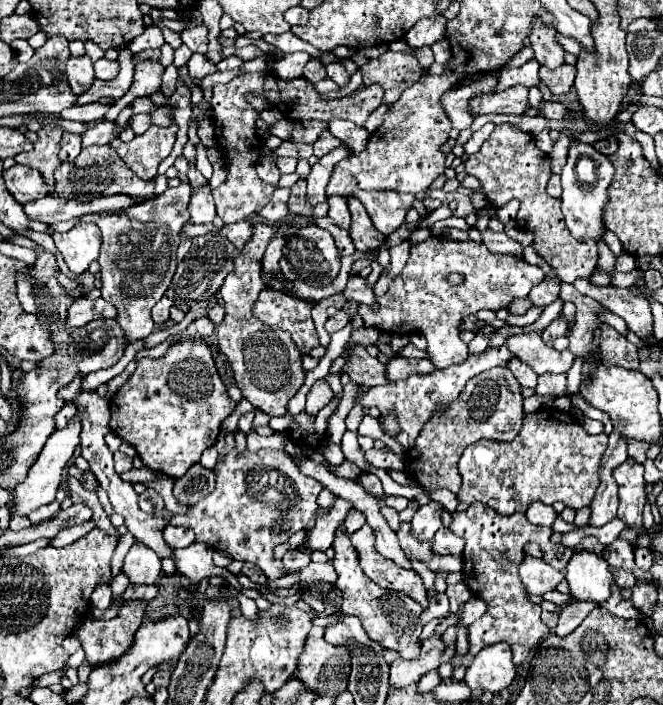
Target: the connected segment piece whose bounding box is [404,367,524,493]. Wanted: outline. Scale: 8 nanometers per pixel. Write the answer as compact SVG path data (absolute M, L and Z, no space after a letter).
M494 367L480 373L478 377L472 377L464 387L462 397L458 397L458 401L452 401L446 413L436 413L424 425L414 449L410 449L410 453L404 457L406 471L426 489L444 487L452 493L458 493L460 473L456 465L464 449L482 437L494 441L512 441L522 429L522 403L522 387L518 381L514 381L514 375L508 367Z

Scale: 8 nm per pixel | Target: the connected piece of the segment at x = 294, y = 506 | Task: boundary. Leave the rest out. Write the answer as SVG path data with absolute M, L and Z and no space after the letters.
M232 449L216 463L216 489L198 505L192 505L186 515L172 515L174 523L170 525L190 527L198 543L228 551L238 561L254 563L268 581L275 581L287 570L281 561L274 560L274 547L286 543L296 531L306 529L310 519L324 511L318 505L320 491L322 485L302 475L284 451L236 453Z

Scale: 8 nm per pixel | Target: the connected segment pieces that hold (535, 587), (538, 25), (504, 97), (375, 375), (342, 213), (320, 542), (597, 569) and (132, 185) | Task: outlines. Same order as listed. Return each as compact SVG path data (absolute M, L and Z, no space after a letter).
M526 555L520 565L520 577L530 595L544 595L556 589L556 585L564 579L564 573L552 569L542 559Z
M534 17L530 31L530 43L534 49L534 55L540 65L546 65L550 69L556 69L564 63L564 49L556 41L556 29L552 25L546 25L540 17Z
M514 85L500 93L488 91L480 93L470 99L470 113L482 115L482 113L512 113L522 115L528 107L528 87Z
M352 341L346 343L346 349L352 349L352 357L348 359L348 363L344 365L344 373L348 373L352 377L354 383L358 385L366 385L366 387L374 387L374 385L388 385L388 377L386 377L386 365L382 365L376 357L366 357L366 349L362 345L356 345Z
M328 197L328 217L342 229L350 231L350 213L348 213L348 205L346 205L346 197Z
M336 499L334 507L328 509L324 515L320 515L314 523L312 529L306 531L304 535L304 553L314 553L314 551L326 551L332 545L334 539L334 529L340 525L340 521L346 519L348 511L352 509L352 505L348 501Z
M578 551L566 567L566 581L574 599L600 605L602 601L606 601L606 597L610 597L610 587L614 585L614 571L604 557Z
M110 145L104 147L88 147L82 149L82 153L66 165L60 165L54 173L56 177L56 195L64 197L64 199L80 199L86 201L90 197L98 197L94 193L88 195L70 195L68 191L102 191L102 195L130 195L130 197L154 197L154 181L142 181L138 175L130 173L130 169L126 169L126 165L122 165L120 157L114 153L114 149Z

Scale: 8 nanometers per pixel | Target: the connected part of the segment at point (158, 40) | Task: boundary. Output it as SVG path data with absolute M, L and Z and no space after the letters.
M153 24L146 27L145 31L128 43L127 47L134 54L144 49L161 48L164 43L162 31Z

